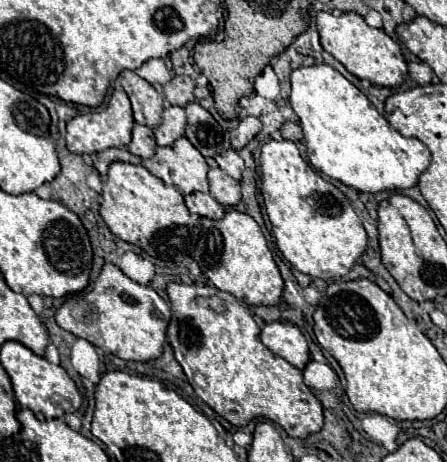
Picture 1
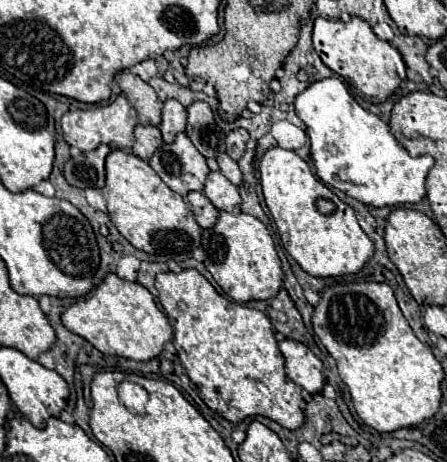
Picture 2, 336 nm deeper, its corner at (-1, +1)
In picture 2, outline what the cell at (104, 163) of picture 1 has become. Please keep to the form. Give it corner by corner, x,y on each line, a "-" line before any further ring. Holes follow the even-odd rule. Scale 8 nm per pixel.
101,145
95,151
79,151
71,149
71,157
65,163
63,175
65,179
79,189
95,187
101,189
105,185
105,157
111,153
109,145

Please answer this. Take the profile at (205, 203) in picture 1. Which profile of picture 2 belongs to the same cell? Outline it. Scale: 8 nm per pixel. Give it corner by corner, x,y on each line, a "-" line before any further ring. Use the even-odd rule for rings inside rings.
189,193
187,195
187,201
189,201
189,207
197,219
197,223
203,227
203,229
209,229
217,223
217,217
219,217
219,211
213,207
213,203
203,195
203,193

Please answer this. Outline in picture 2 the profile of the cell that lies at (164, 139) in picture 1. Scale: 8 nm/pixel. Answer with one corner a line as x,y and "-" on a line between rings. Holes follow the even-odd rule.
167,99
163,103
163,121
159,125
163,141
173,143
175,135
185,131
185,123
187,123
187,109
181,103
177,103
177,99

